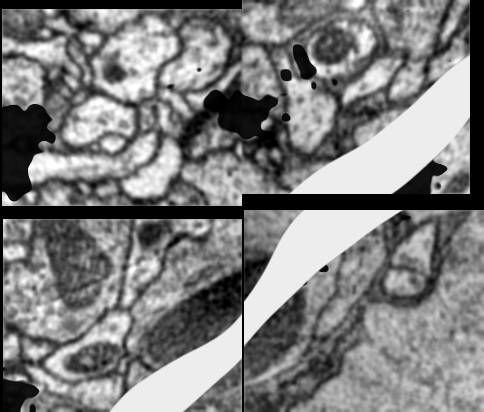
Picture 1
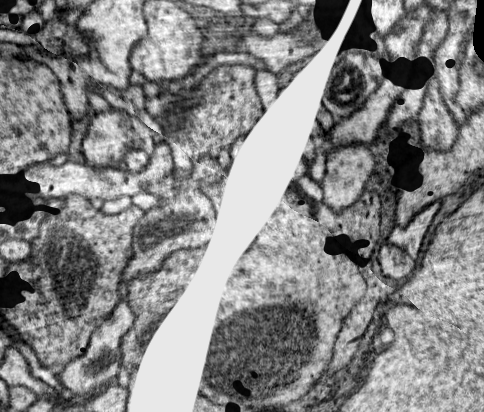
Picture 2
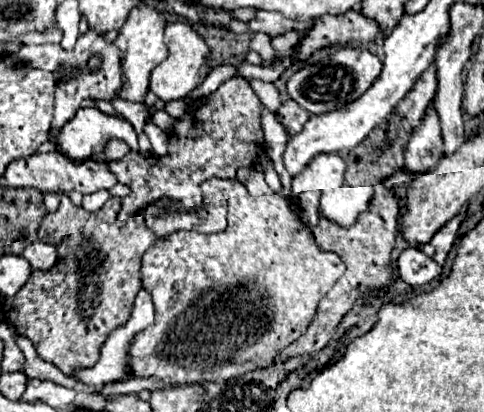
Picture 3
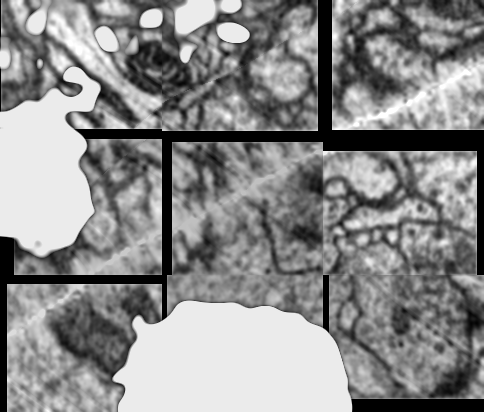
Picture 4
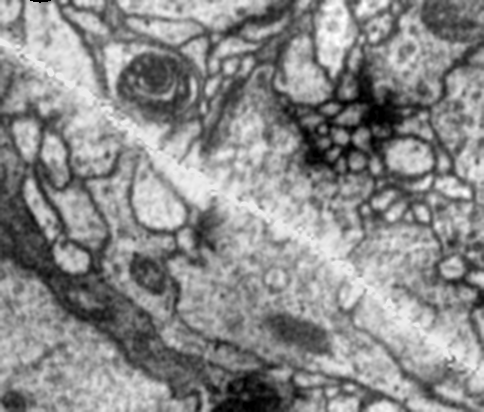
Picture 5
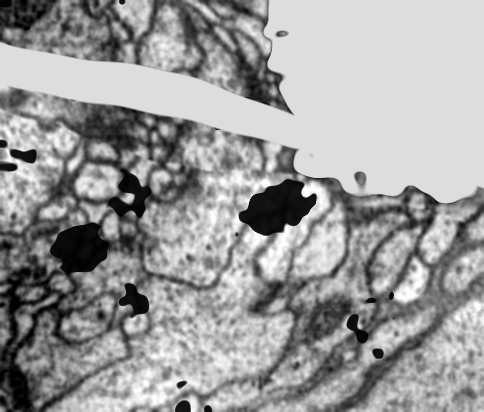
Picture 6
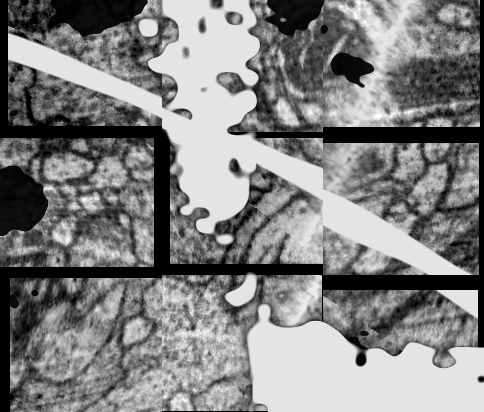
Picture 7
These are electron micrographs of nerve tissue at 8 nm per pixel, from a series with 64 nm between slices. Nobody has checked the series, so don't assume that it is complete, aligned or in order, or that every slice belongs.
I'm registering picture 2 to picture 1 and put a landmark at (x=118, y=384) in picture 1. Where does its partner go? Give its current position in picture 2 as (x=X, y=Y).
(x=122, y=390)

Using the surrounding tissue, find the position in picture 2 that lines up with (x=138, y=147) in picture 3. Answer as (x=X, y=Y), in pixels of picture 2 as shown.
(x=158, y=158)

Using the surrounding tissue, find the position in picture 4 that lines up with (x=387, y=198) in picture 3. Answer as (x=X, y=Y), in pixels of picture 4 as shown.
(x=128, y=198)

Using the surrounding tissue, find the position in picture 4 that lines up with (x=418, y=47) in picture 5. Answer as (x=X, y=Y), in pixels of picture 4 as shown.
(x=414, y=31)

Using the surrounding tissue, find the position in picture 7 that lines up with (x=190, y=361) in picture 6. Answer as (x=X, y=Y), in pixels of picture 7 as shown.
(x=184, y=361)

